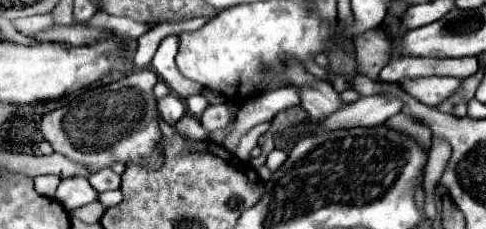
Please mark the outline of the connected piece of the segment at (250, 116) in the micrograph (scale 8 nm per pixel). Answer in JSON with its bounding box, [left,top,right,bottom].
[225,86,299,152]

